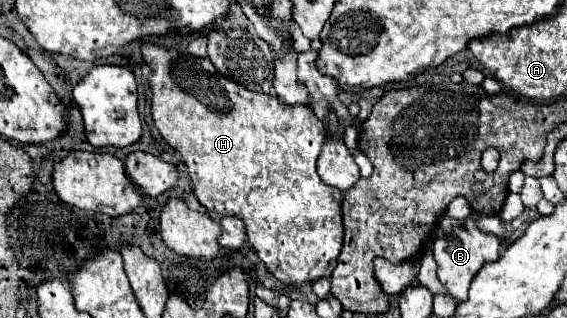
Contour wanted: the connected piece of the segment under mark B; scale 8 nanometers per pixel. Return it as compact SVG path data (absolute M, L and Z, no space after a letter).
M464 220L450 234L444 234L434 240L432 256L438 262L438 278L444 284L446 292L452 294L458 302L466 302L470 282L478 274L478 270L486 262L494 262L500 258L500 240L494 234L480 232L472 220Z

